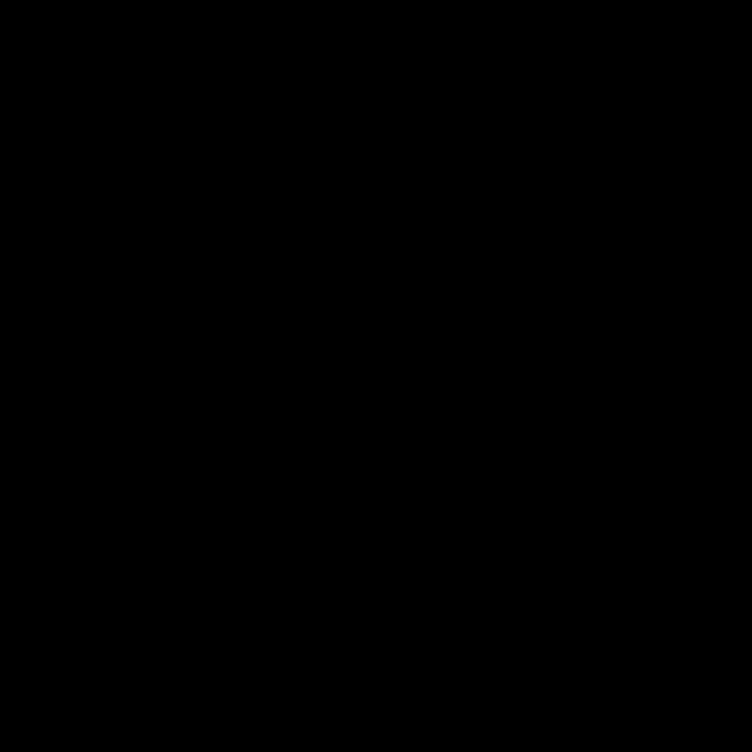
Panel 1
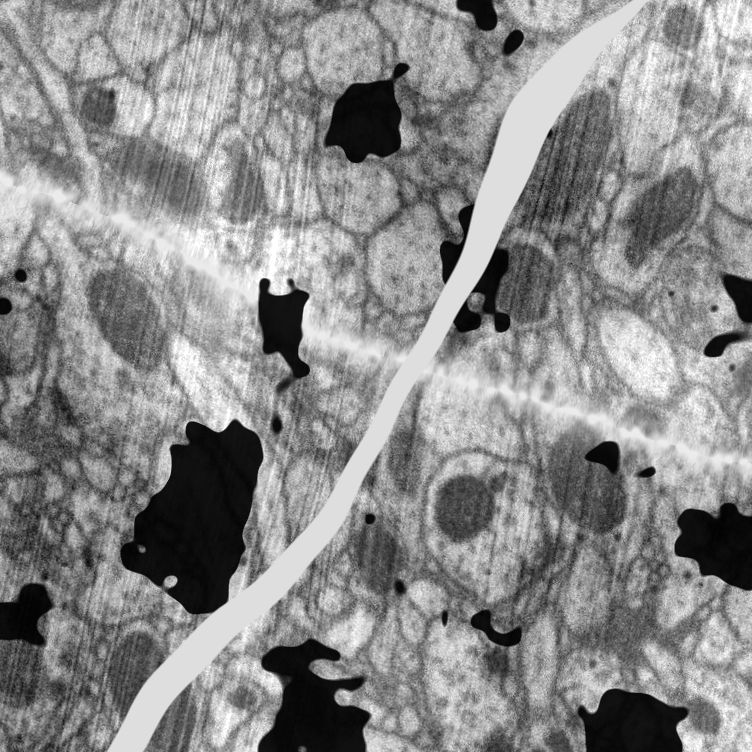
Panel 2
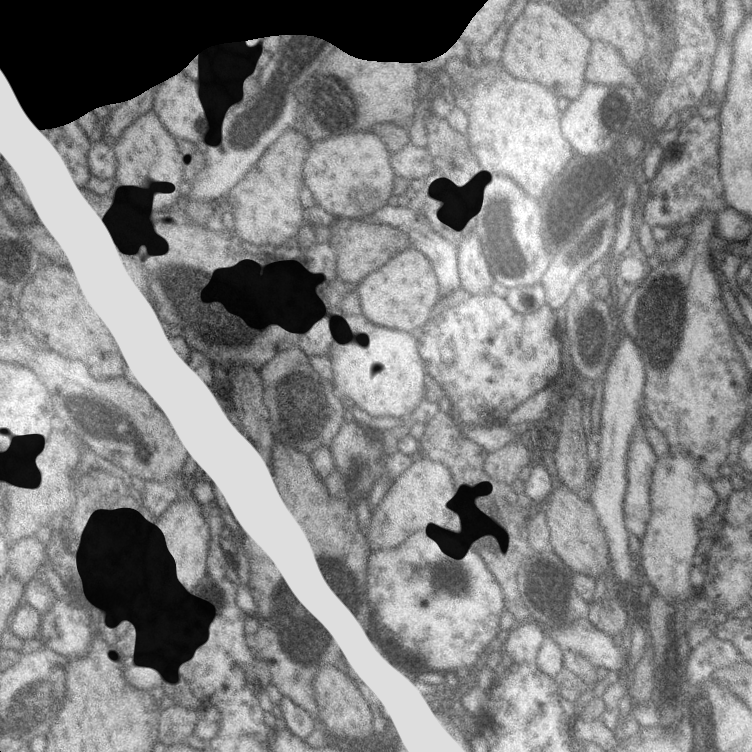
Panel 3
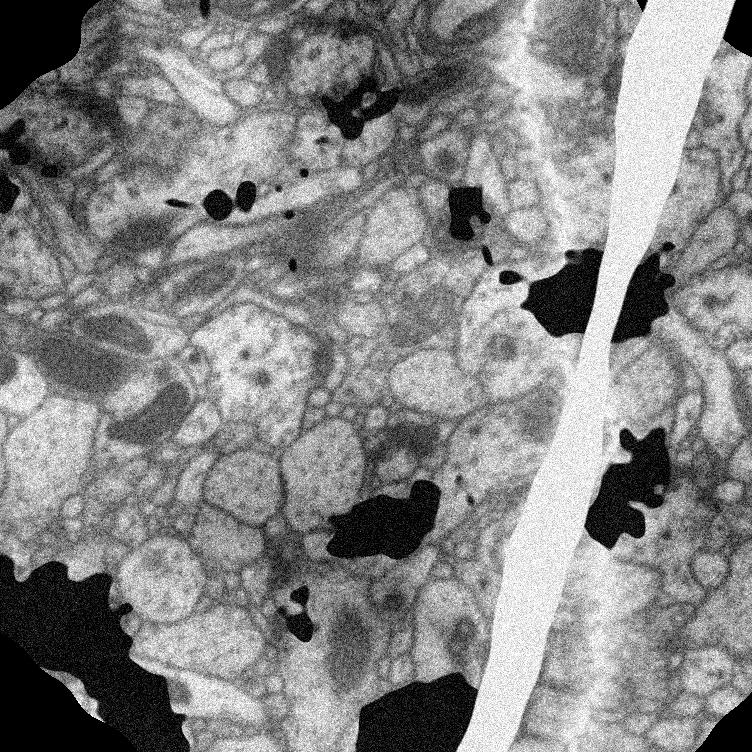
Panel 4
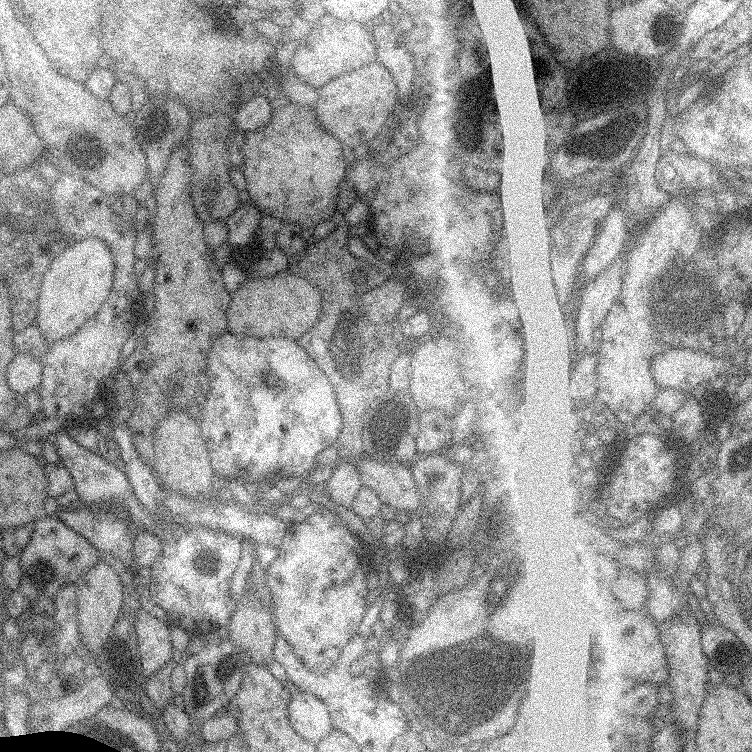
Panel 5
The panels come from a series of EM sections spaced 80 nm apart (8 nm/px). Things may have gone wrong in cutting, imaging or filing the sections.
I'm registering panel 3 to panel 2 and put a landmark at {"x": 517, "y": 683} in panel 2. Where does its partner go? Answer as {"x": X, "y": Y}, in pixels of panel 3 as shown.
{"x": 475, "y": 750}

